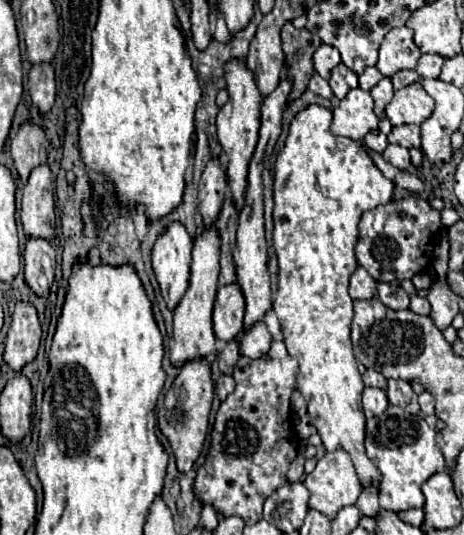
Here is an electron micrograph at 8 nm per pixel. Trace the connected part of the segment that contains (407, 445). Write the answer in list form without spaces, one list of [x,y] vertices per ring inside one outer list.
[[[390,404],[386,412],[366,422],[364,448],[368,458],[376,464],[380,472],[380,506],[388,510],[400,512],[408,508],[420,508],[424,504],[424,494],[420,486],[432,474],[446,470],[444,456],[436,444],[436,430],[430,428],[422,416],[408,414],[400,406]]]

